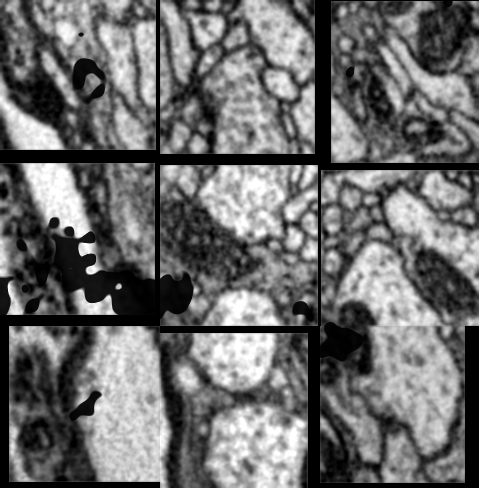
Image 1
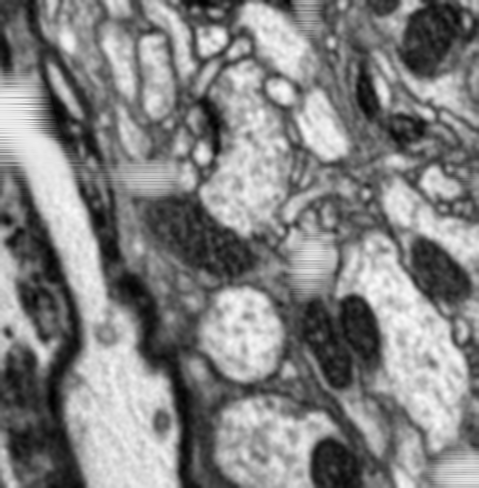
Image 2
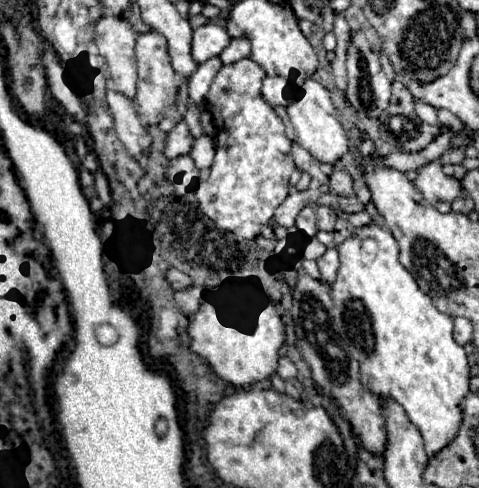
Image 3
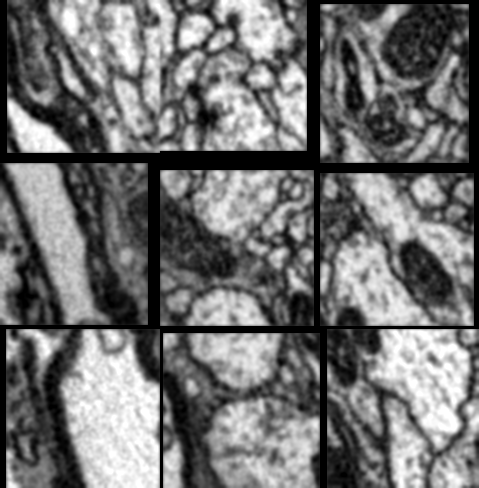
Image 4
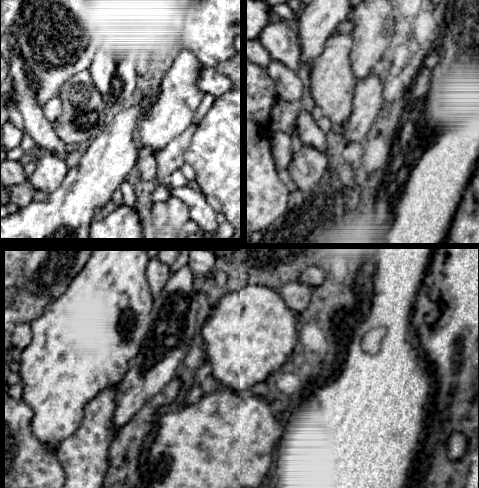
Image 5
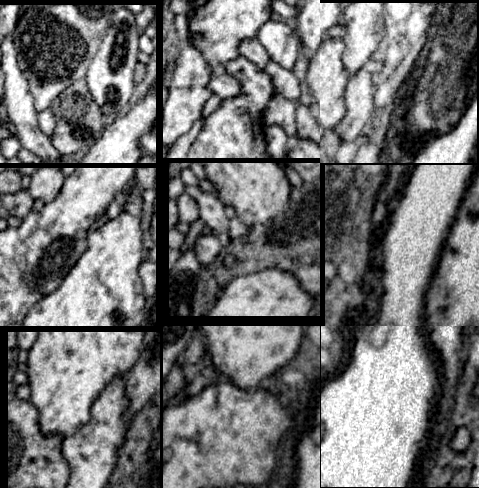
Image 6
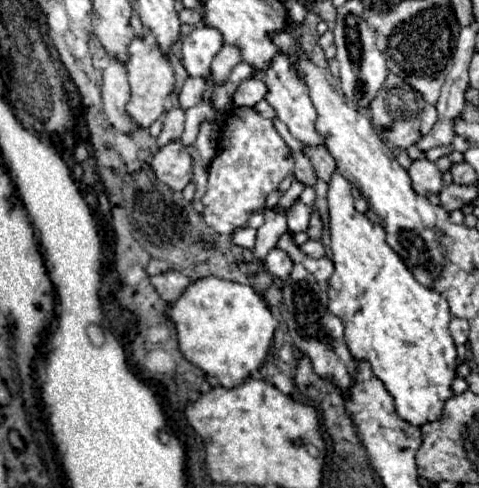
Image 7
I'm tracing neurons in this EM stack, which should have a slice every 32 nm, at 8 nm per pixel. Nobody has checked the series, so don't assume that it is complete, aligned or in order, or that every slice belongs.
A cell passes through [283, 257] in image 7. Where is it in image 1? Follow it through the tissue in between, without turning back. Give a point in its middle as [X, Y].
[292, 242]

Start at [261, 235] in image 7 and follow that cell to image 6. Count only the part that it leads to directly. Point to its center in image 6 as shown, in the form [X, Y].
[210, 209]

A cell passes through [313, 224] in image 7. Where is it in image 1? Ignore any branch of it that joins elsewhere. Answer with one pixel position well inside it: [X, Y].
[332, 221]

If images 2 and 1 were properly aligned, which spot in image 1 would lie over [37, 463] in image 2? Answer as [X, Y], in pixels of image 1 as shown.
[46, 456]

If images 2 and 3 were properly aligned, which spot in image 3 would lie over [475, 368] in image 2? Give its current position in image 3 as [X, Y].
[475, 368]

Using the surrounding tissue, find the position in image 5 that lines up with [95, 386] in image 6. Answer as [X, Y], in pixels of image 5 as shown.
[91, 386]

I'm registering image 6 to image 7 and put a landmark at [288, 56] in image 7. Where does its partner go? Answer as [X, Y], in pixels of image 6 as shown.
[193, 51]

